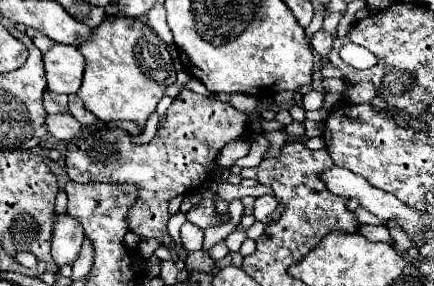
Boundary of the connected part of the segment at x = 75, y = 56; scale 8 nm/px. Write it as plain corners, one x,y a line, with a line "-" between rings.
53,42
53,46
43,52
43,64
47,74
47,88
55,94
75,94
83,78
83,56
75,46

